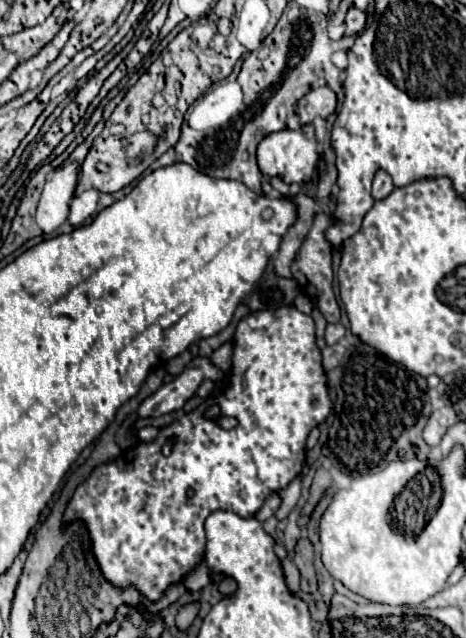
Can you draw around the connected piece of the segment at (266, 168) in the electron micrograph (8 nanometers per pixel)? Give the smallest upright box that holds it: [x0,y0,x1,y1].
[257,124,323,184]

